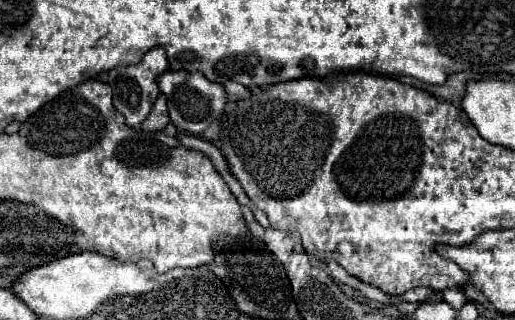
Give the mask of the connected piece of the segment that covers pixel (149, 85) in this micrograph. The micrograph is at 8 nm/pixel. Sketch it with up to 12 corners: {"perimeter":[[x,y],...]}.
{"perimeter":[[163,46],[107,72],[113,106],[139,126],[159,96]]}

